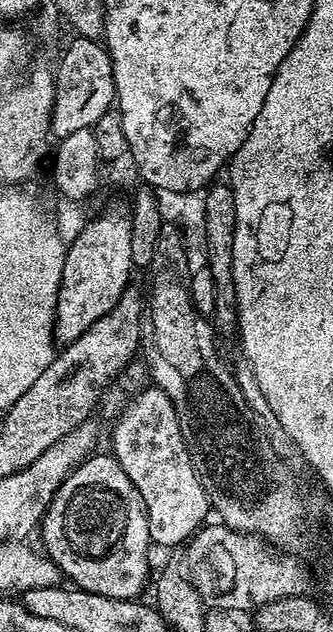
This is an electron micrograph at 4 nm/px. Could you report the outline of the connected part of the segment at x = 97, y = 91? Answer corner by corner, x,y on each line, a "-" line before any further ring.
83,36
74,38
66,48
62,61
56,64
56,103
52,132
61,138
76,134
76,130
93,128
100,114
111,111
115,103
112,62
106,53
105,43
89,40

